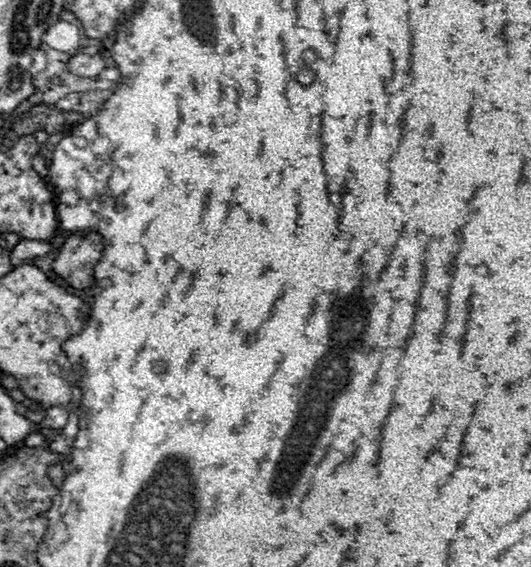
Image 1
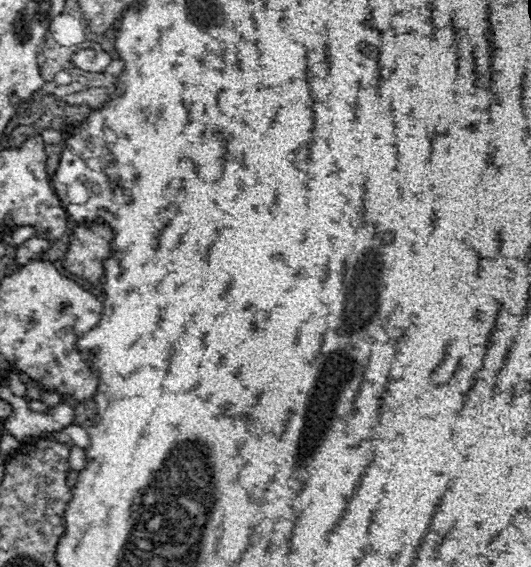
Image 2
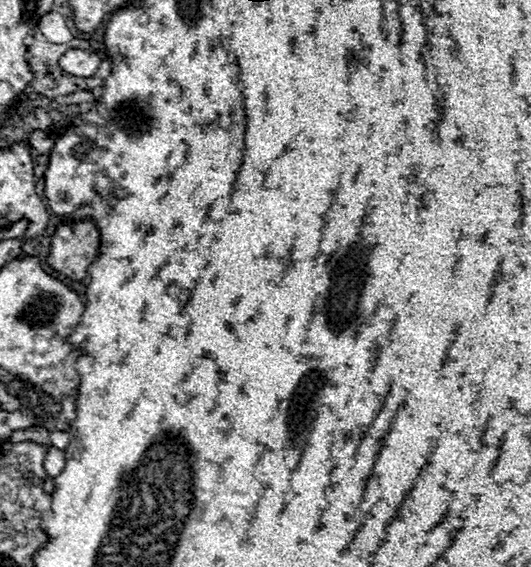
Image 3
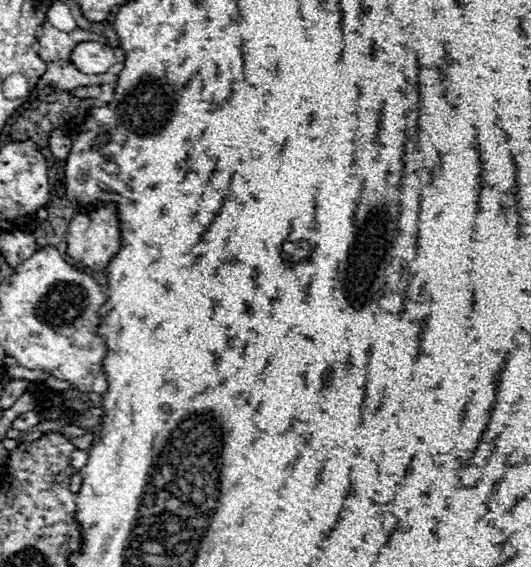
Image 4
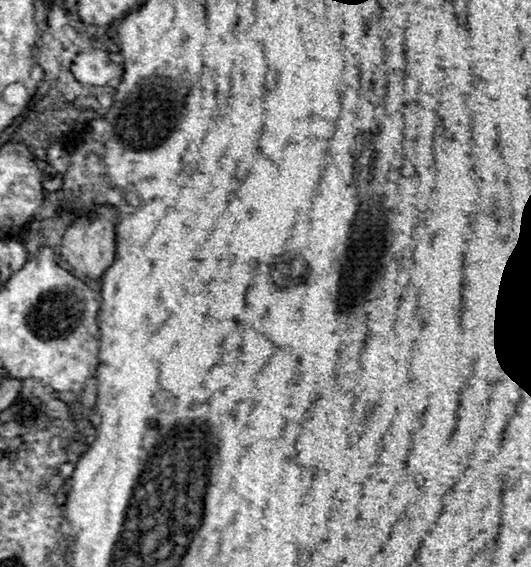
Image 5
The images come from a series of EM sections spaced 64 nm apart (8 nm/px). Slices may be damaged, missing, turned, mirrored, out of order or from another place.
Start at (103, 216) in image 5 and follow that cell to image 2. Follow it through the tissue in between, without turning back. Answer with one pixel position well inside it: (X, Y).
(89, 245)

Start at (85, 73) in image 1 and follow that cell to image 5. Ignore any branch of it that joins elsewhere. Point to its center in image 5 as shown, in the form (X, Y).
(93, 67)

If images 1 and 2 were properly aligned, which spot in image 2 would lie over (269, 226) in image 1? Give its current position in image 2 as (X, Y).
(277, 221)

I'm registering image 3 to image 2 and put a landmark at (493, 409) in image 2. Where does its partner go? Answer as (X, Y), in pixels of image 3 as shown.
(471, 425)

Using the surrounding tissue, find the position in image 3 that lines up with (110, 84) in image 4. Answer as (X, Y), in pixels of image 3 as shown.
(98, 88)

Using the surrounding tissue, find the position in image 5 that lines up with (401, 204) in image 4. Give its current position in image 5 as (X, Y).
(395, 228)

